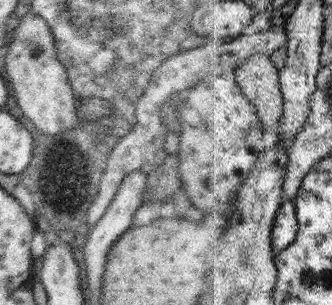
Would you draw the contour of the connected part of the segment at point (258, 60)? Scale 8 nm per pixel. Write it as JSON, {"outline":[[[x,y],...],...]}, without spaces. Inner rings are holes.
{"outline":[[[257,53],[234,72],[239,85],[253,105],[257,105],[267,131],[279,130],[285,117],[286,97],[281,83],[283,70],[273,63],[271,53]]]}

